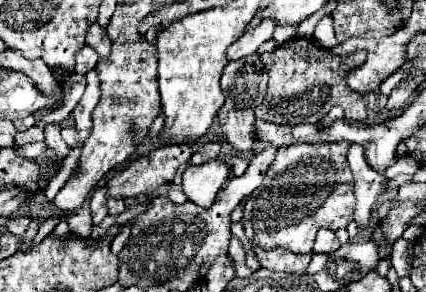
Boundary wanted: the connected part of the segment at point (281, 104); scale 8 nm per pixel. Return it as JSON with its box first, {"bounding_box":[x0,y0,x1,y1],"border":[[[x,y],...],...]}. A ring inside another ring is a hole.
{"bounding_box":[255,38,367,124],"border":[[[299,38],[287,42],[273,52],[261,54],[261,62],[269,74],[269,86],[265,102],[255,110],[255,116],[273,124],[315,124],[333,106],[345,110],[347,122],[365,122],[367,108],[361,94],[353,92],[343,78],[343,64],[339,58],[323,52],[323,48],[313,38]]]}

